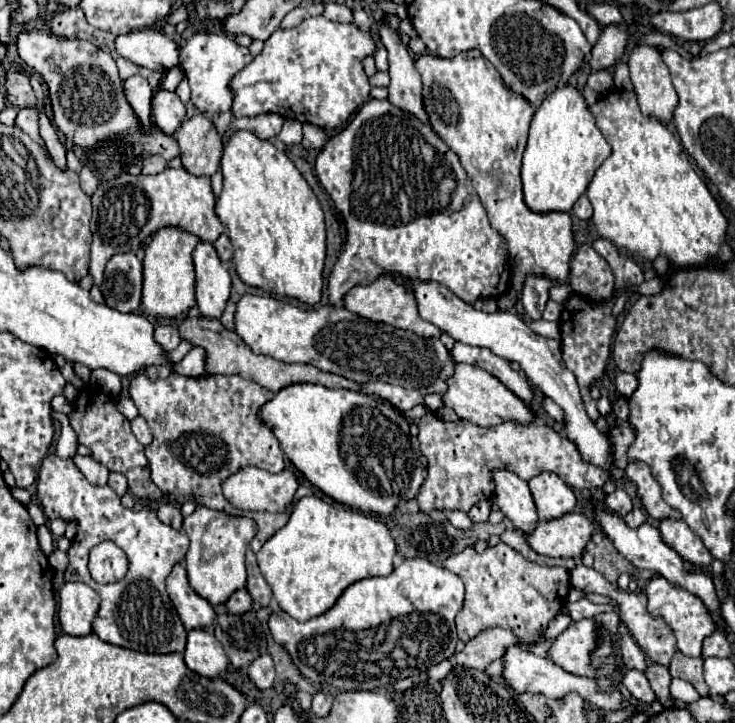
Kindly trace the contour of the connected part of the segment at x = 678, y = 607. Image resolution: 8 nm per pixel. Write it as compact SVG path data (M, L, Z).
M652 577L650 579L650 583L646 585L646 597L648 597L648 613L664 619L668 623L668 627L676 635L678 649L688 657L700 657L704 637L708 637L716 631L704 603L696 595L692 595L692 593L680 589L680 587L670 585L664 577Z

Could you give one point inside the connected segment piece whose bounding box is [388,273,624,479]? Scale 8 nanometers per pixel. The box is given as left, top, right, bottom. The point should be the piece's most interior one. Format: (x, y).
(504, 333)

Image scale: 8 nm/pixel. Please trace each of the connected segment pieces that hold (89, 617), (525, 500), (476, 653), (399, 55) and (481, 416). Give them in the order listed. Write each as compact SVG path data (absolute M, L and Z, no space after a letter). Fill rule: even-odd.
M64 583L60 589L58 621L68 635L88 635L98 613L98 593L86 583Z
M506 469L494 471L494 483L494 503L502 509L502 513L518 531L530 535L538 525L538 513L528 483Z
M500 627L486 629L474 639L470 639L464 651L454 655L454 661L458 665L466 665L466 667L484 671L494 659L502 657L502 651L506 651L506 647L514 645L516 641L518 639L508 629L500 629Z
M380 21L380 37L384 47L388 49L390 61L388 101L406 113L412 113L416 119L422 119L422 123L430 125L422 107L422 79L414 67L414 59L408 47L400 43L398 33L392 31L386 21Z
M456 363L454 377L448 381L448 391L442 395L444 405L452 407L458 417L478 425L478 427L492 427L500 425L502 421L514 421L514 423L532 423L534 421L534 411L522 403L506 385L502 385L494 375L484 371L482 367L466 365L466 363Z

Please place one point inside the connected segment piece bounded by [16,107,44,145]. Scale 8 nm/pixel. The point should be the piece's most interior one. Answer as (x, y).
(27, 119)

